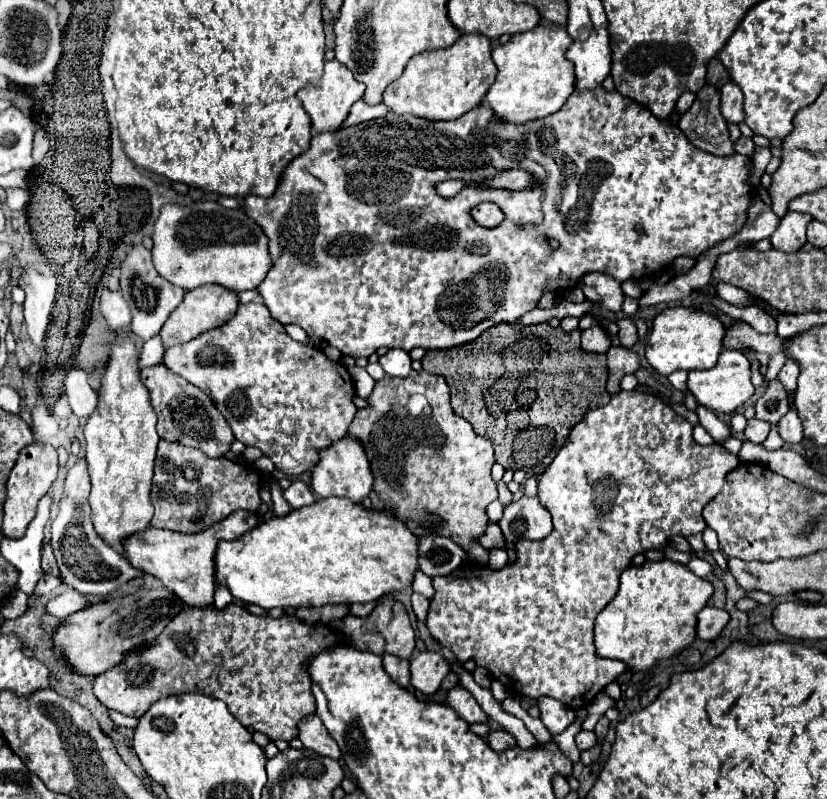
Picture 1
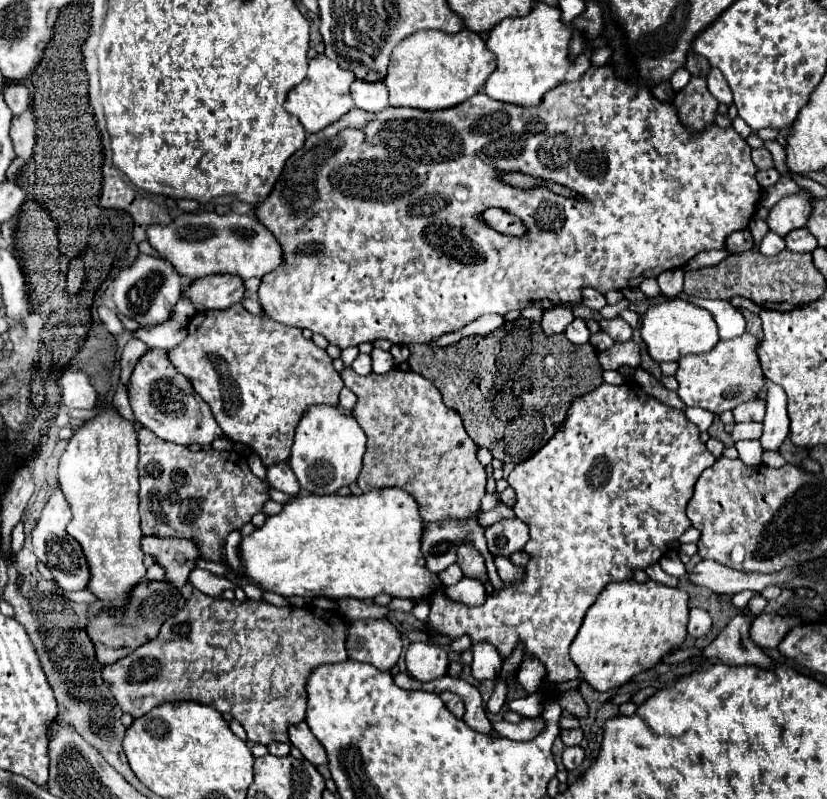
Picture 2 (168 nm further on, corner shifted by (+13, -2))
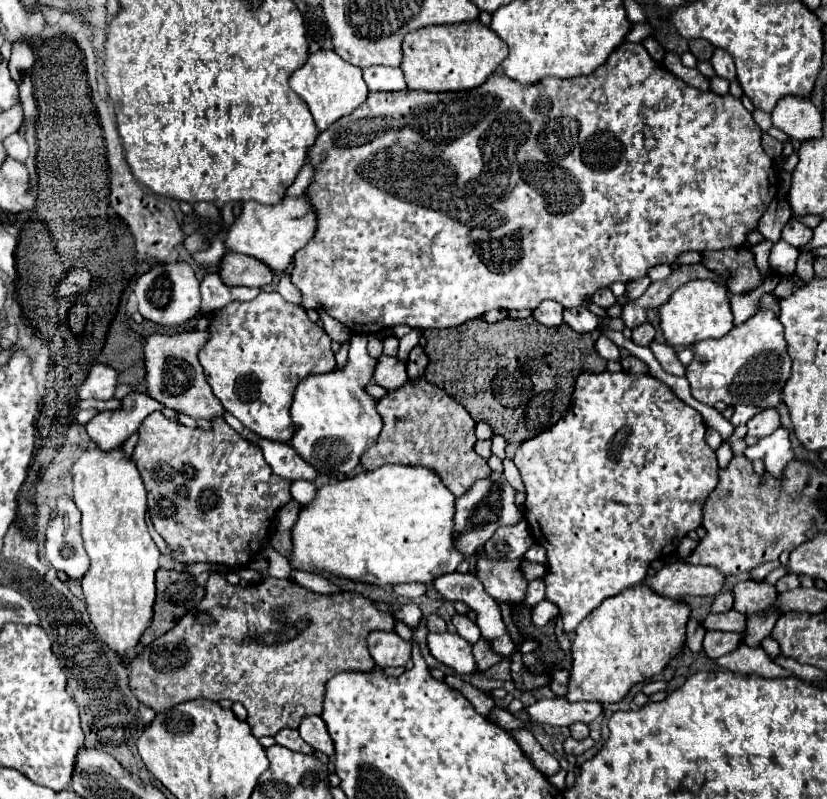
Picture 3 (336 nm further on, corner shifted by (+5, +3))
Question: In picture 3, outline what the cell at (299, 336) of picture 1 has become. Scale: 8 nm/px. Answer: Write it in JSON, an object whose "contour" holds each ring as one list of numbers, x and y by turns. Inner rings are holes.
{"contour":[[208,272,204,280,200,282,200,294,202,294,202,312,214,312,226,306,232,300,246,302,248,300,248,288,228,288,222,284,220,276,214,272]]}

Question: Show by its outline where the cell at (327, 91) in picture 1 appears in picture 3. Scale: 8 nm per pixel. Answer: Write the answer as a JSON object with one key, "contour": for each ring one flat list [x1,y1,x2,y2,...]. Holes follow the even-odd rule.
{"contour":[[318,50,310,54,306,64,292,74,290,88,308,104,310,114,314,116,316,128,320,132,326,130,338,118,356,110,368,98,368,88,362,80,362,68,342,60,334,50]]}

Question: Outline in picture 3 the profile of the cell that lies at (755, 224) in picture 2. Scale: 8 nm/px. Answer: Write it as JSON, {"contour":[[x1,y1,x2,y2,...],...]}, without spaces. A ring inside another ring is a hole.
{"contour":[[762,240,760,244,756,246,750,246,750,252,754,254,754,260,756,260,756,266,760,270,762,276,766,276,770,270,770,264,768,264,768,256,770,256,770,250,772,250,774,242,768,242,768,240]]}

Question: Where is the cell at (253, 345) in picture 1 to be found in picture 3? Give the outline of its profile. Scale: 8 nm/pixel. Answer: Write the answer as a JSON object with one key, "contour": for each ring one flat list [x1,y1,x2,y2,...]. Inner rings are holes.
{"contour":[[260,292,250,302,230,302,222,310,216,310,210,320,210,338,198,352,200,366,208,378,208,384,216,398,222,402,226,412,234,414,248,430,260,438,272,442,288,442,294,436,294,422,290,418,290,402,294,390,302,378,310,374,328,374,336,368,330,338,318,324,310,322,306,310,286,302,278,292]]}

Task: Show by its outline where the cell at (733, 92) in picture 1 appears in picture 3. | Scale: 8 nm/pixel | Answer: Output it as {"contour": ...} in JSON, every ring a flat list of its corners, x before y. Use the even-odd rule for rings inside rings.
{"contour":[[716,50,716,52,714,52,714,56,712,56,712,60,710,60,710,64,714,66,716,76,720,76,720,78,724,78,724,80,728,80,728,82,736,80,734,62,732,62,730,54,726,54,724,50]]}

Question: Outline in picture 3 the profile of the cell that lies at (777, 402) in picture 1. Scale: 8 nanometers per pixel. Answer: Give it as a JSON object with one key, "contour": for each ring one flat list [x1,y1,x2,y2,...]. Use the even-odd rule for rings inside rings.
{"contour":[[738,404,734,406,734,416,732,416,732,424,738,426,738,424,746,424,754,414,760,414,764,408,758,408,758,406,746,406,746,404]]}

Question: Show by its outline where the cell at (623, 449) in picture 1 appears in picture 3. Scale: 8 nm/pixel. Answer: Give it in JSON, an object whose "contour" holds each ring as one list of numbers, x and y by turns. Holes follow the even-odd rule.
{"contour":[[602,372,602,374,580,374,574,386,572,394,572,406,566,412,562,420,558,420,550,430,534,436,528,442,522,442,518,446,514,464,522,474,522,482,526,486,526,520,532,528,532,536,536,544,546,548,546,600,558,606,564,634,572,634,576,626,586,618,596,606,600,606,602,600,622,592,628,586,640,584,650,568,650,564,658,558,668,558,676,552,680,540,690,532,696,530,702,524,702,506,710,492,718,484,718,462,716,452,706,444,704,440,706,426,702,422,702,416,690,408,686,402,682,402,664,382,658,382,652,376,638,376,632,372]]}

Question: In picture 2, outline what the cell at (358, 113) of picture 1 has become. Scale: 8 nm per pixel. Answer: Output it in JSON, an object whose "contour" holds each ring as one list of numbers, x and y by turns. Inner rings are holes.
{"contour":[[356,79,352,83,350,91,352,91,352,97,354,97,354,105,358,109,378,113,378,111,388,107,388,89,386,89,384,81,370,83,370,81]]}

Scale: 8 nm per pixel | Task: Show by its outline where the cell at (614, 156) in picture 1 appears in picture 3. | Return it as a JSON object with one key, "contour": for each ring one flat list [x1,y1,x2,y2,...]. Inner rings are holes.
{"contour":[[622,42,602,68,594,70,594,74,570,80,544,78,538,84,524,86,512,82,502,72,494,72,482,86,466,92,370,92,362,106,320,132,308,152,314,176,310,186,304,190,304,196,316,214,316,232,312,240,296,252,290,280,302,296,300,306,304,310,318,310,318,306,322,306,328,316,354,334,378,332,380,324,382,328,394,328,400,324,422,330,454,328,496,308,534,310,544,300,554,300,564,308,584,306,592,302,596,290,608,288,614,282,628,284,648,276,648,270,658,264,674,266,678,256,688,250,702,252,742,246,746,234,758,226,758,220,770,202,768,194,772,194,772,198,778,194,774,160,762,150,760,136,762,132,752,120,752,114,738,98,730,94,718,96,714,92,700,92,688,86,672,72,656,66,642,44,630,42],[412,190,434,192,412,196,408,194]]}

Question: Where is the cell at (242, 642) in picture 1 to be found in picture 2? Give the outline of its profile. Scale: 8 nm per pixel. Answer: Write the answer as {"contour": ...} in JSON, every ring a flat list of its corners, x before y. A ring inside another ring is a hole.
{"contour":[[194,589,192,597,188,599,186,607,170,617,156,639,144,643,142,647,138,647,138,651,130,653,128,657,116,661,114,665,106,665,104,671,102,671,102,679,106,685,114,687,116,689,116,701,118,705,122,707,124,713,130,713,132,717,142,717,146,715,150,709,162,705,162,703,168,703,168,701,196,701,196,703,202,703,202,705,210,705,214,707,216,711,220,713,230,713,232,719,238,719,242,723,242,727,246,729,246,735,248,735,248,741,250,743,260,743,260,745,270,745,274,741,288,741,288,727,290,725,296,725,300,721,304,721,304,715,306,715,306,681,310,677,310,673,320,667,320,665,326,665,326,663,342,663,348,659,348,653,346,653,346,635,348,635,348,627,350,623,342,621,340,619,340,613,338,611,326,611,326,609,304,609,304,607,276,607,276,605,270,605,266,603,264,599,246,599,246,601,238,601,238,599,224,599,224,597,210,597,210,595,204,595,202,591]]}

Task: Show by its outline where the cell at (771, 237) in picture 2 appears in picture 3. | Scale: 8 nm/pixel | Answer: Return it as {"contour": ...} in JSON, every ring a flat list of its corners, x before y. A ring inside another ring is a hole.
{"contour":[[776,242,772,252,770,252,770,266,780,272,780,274,794,274,796,270,796,260,800,256,800,250,790,246,788,242]]}

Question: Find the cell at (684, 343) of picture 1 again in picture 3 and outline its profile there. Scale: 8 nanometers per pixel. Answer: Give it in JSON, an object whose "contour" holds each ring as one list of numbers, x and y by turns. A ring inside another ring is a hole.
{"contour":[[694,280,676,290,666,304,658,308,660,330,666,342,674,348,694,346,706,338,722,338,732,330,732,312,728,302,728,288,718,286,712,280]]}

